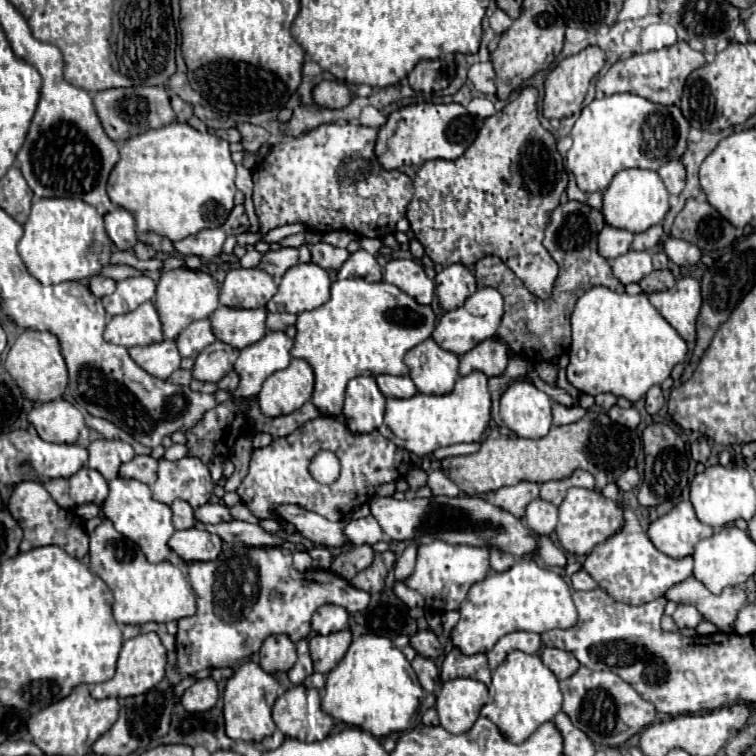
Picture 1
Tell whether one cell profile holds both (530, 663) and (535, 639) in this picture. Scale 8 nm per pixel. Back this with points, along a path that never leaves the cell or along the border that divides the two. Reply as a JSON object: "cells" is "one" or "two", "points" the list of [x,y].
{"cells":"two","points":[[492,671],[495,671],[503,663],[503,660],[505,660],[505,658],[515,650],[521,650],[521,652],[525,652],[525,654],[540,653]]}

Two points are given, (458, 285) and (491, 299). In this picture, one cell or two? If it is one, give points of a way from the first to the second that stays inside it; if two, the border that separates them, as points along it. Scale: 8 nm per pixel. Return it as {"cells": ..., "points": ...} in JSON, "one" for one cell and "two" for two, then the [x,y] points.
{"cells":"two","points":[[441,312],[456,310],[457,308],[460,308],[467,301],[467,298],[470,298],[478,289]]}

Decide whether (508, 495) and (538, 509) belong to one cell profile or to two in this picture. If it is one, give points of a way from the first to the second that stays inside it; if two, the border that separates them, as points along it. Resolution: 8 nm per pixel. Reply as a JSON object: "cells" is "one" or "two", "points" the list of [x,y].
{"cells":"two","points":[[522,518],[524,516],[524,511],[527,507],[527,504],[540,497]]}

